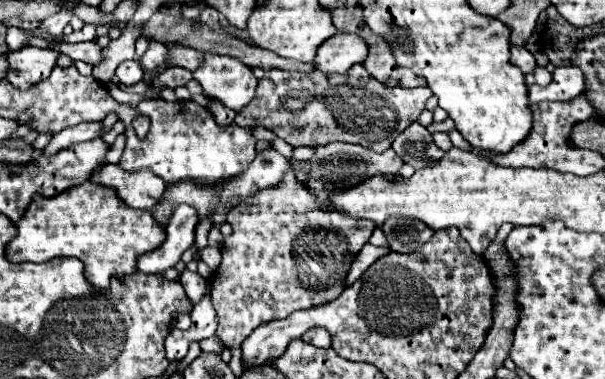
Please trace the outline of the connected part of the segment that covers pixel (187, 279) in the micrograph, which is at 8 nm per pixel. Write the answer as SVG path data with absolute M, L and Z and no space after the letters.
M185 270L185 272L179 276L179 282L183 284L185 294L187 294L187 298L189 298L191 304L197 304L197 302L207 294L207 282L205 282L197 272Z

